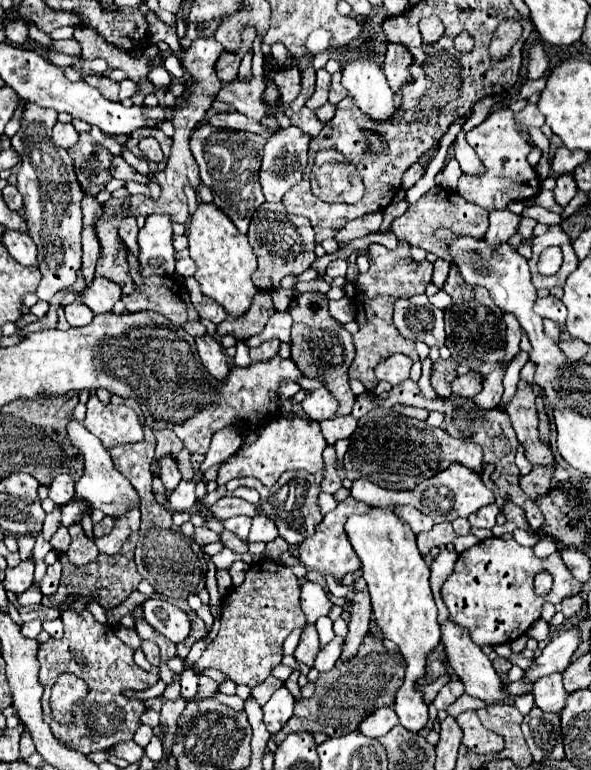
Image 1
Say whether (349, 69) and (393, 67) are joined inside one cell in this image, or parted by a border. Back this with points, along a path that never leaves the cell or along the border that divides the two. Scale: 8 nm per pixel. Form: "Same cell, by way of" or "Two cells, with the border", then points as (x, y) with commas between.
Two cells, with the border (382, 56), (382, 69), (385, 73), (387, 82), (389, 83), (391, 90), (393, 90), (394, 92), (394, 103), (396, 107)

